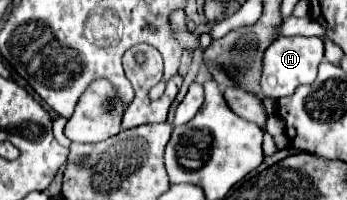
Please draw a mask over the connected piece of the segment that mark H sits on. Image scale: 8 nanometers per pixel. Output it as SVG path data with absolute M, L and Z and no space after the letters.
M279 37L263 55L261 91L267 97L281 99L293 95L299 85L311 85L317 77L317 67L323 61L323 39L321 37Z

